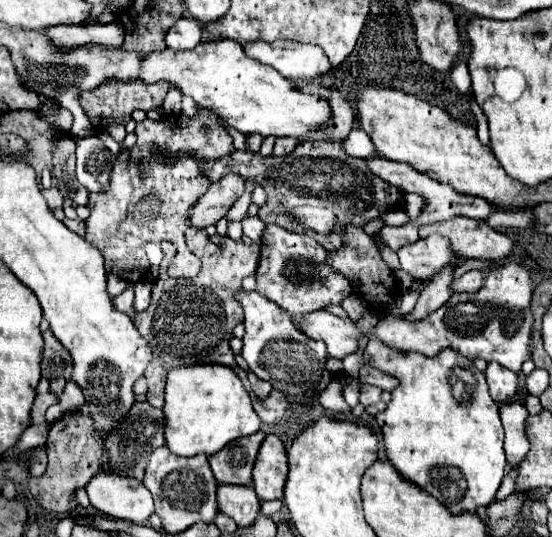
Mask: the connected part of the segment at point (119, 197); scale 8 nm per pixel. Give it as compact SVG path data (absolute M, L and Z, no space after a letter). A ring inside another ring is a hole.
M198 107L198 115L194 115L194 117L186 117L180 113L180 115L172 115L172 117L164 119L164 121L162 119L160 121L150 121L150 119L140 121L140 123L136 123L134 133L136 133L138 141L132 149L122 149L120 155L116 157L108 191L90 193L90 201L88 201L90 217L86 221L86 235L84 235L84 239L88 243L92 243L102 253L106 273L122 277L128 283L140 281L150 267L148 257L144 253L146 243L170 241L176 245L176 249L184 249L184 229L188 223L188 209L210 187L210 181L202 173L204 165L212 159L220 159L220 157L232 155L236 151L234 143L232 143L232 135L228 133L226 125L218 119L218 115L214 115L202 107ZM180 151L192 153L192 157L186 157L186 159L174 157L174 163L162 165L162 157L166 157L168 153L178 155Z

